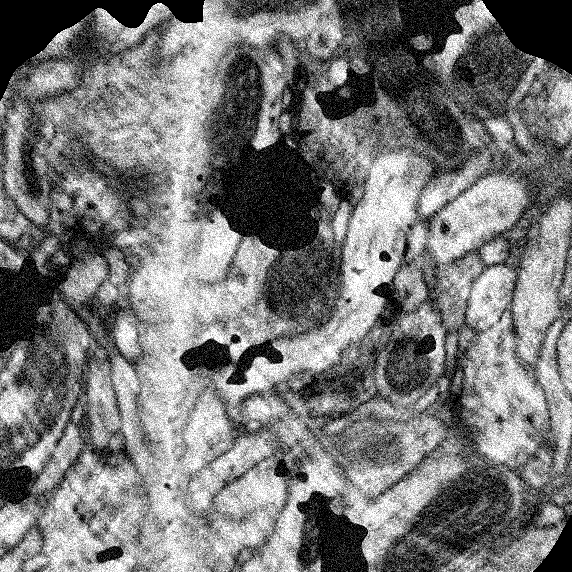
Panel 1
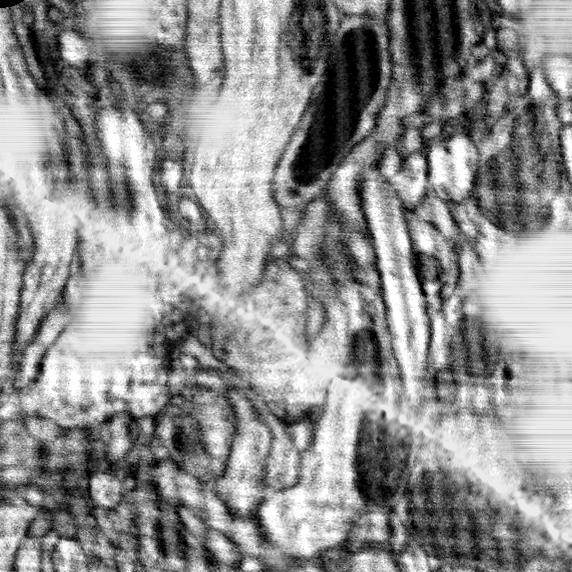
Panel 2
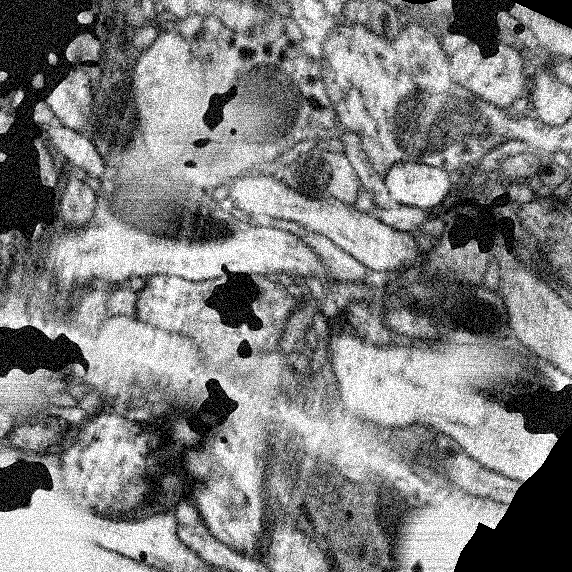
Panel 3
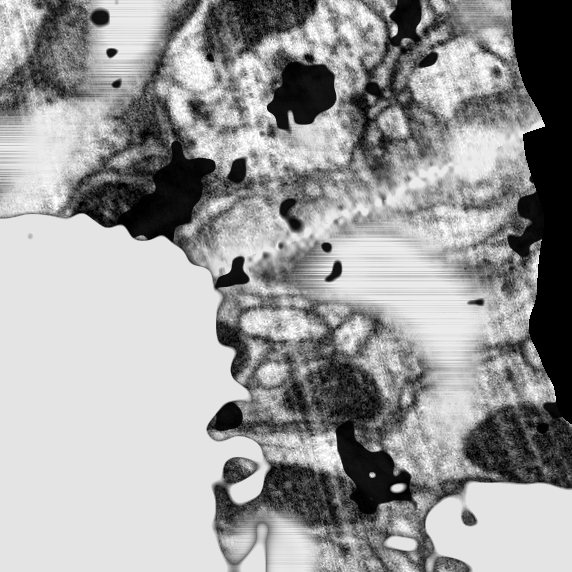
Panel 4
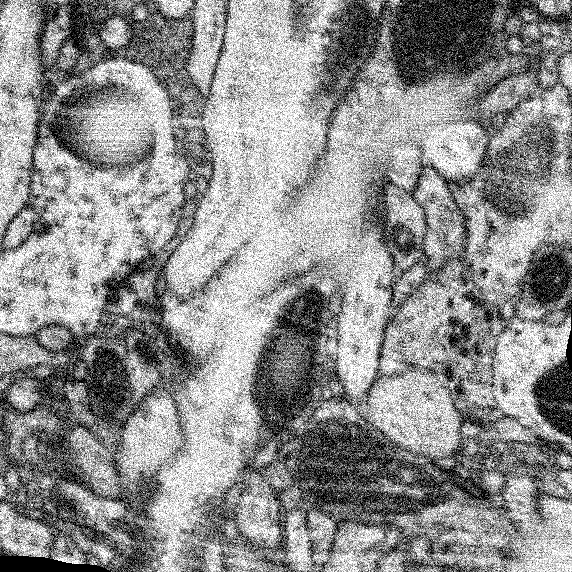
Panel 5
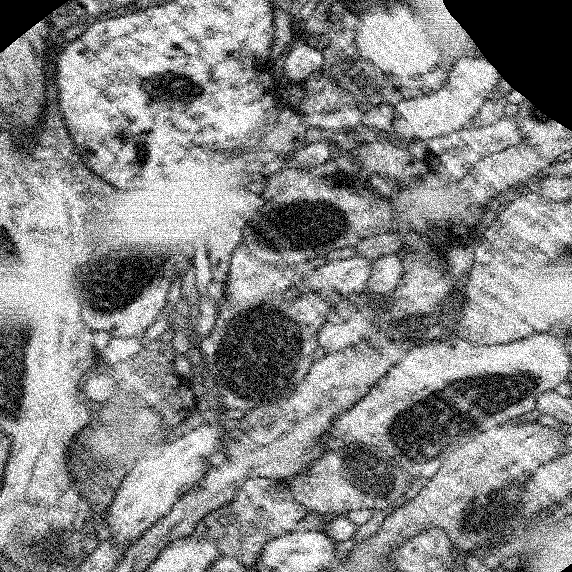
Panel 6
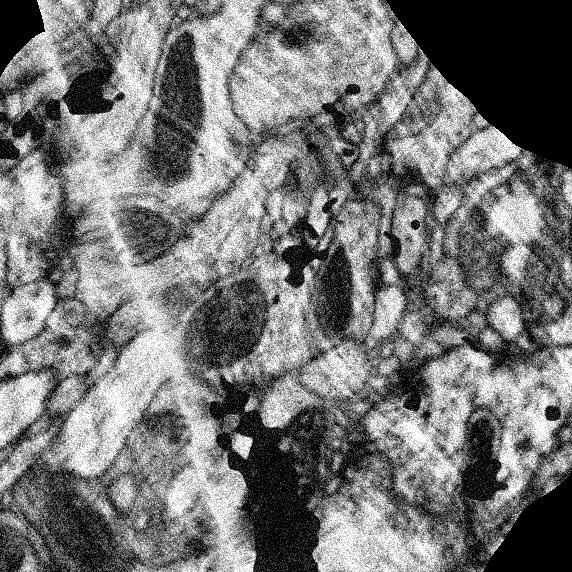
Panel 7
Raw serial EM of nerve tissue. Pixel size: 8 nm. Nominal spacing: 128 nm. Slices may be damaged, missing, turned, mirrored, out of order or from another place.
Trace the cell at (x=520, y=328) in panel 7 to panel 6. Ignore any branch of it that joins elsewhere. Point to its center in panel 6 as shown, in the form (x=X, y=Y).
(x=302, y=62)

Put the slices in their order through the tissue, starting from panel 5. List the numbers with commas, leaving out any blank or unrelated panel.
5, 2, 3, 1, 7, 6, 4

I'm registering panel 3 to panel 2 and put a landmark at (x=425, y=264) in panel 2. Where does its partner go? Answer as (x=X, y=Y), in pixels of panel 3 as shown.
(x=318, y=182)

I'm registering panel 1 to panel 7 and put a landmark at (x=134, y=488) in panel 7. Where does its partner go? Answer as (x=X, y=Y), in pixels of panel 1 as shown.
(x=365, y=128)

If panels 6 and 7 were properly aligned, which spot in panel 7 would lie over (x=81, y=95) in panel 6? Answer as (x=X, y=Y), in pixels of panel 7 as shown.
(x=458, y=516)

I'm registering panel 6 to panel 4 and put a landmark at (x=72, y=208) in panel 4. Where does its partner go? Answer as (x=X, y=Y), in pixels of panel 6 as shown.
(x=88, y=310)

